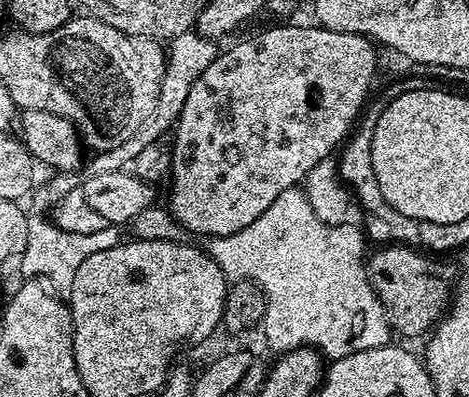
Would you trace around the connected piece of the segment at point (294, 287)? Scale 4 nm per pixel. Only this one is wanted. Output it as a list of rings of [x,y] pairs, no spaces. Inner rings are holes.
[[[297,186],[292,189],[284,189],[284,193],[280,193],[280,197],[276,197],[276,201],[272,201],[272,205],[268,205],[268,209],[264,209],[264,213],[260,213],[260,217],[256,217],[256,221],[252,221],[252,225],[246,227],[246,281],[256,284],[266,294],[266,318],[264,320],[266,343],[274,350],[274,353],[295,351],[298,347],[313,347],[319,352],[326,353],[326,350],[330,347],[330,339],[334,339],[335,352],[333,354],[341,357],[360,353],[364,349],[385,347],[391,342],[392,328],[390,322],[386,320],[386,311],[382,307],[382,302],[378,300],[378,294],[374,291],[373,284],[370,283],[368,250],[366,251],[367,240],[359,228],[358,232],[352,226],[326,224],[316,215],[316,210],[309,203],[309,197],[307,197],[305,190],[301,186]]]

